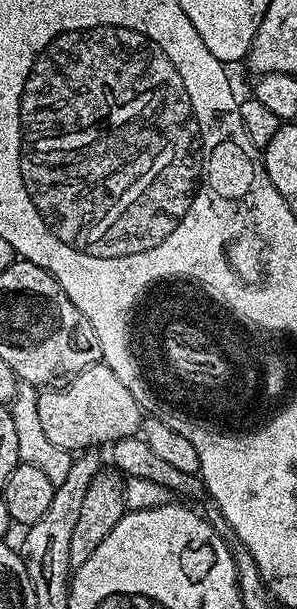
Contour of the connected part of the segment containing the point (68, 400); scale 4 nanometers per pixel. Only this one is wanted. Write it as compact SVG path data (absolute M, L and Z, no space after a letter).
M100 361L84 367L64 385L42 390L38 397L38 409L40 424L48 440L72 453L101 445L97 443L112 445L118 439L137 435L143 427L143 412L135 397L131 397L131 389L127 389L127 385L111 373L109 366Z

